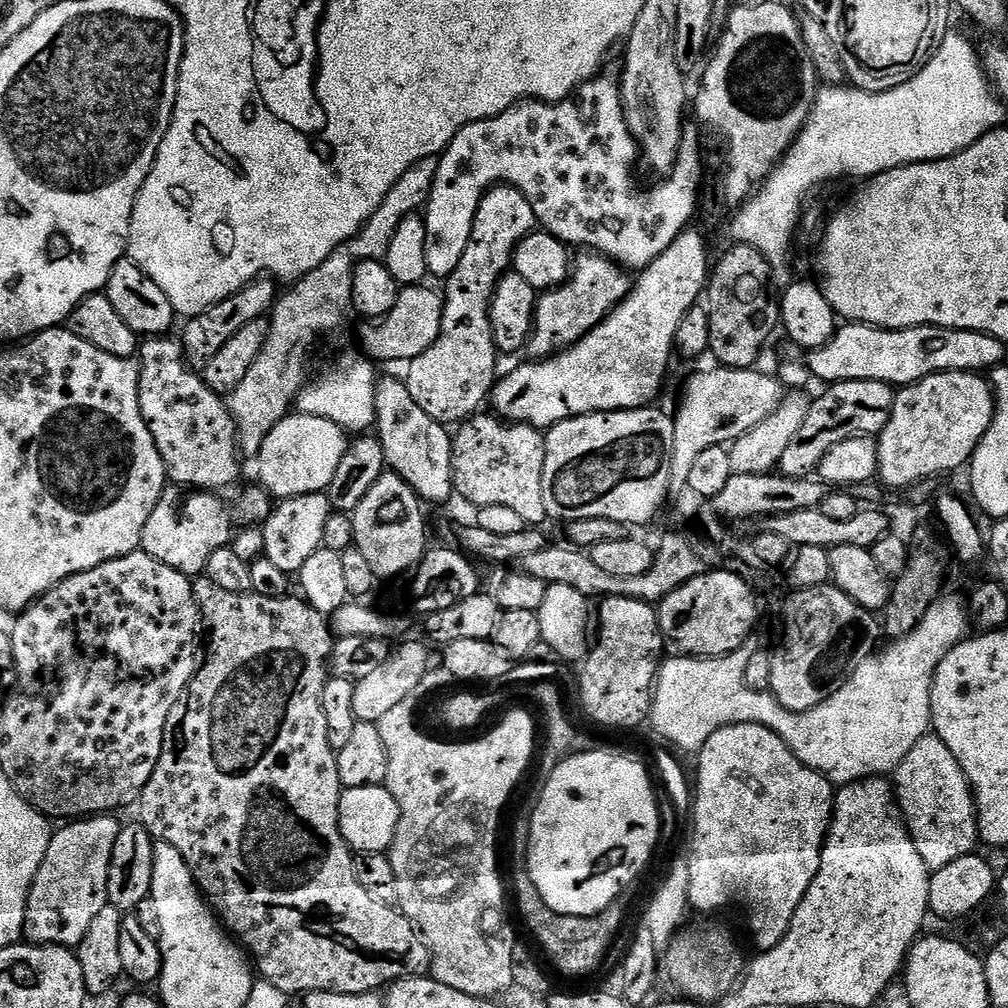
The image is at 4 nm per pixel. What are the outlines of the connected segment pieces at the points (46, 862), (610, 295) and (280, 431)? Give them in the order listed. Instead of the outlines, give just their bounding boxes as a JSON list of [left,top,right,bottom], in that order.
[[23,814,122,949],[526,250,634,362],[246,414,349,501]]

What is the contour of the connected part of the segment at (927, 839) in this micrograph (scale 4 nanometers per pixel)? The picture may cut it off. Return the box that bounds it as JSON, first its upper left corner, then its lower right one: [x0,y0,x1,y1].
[894,734,978,870]

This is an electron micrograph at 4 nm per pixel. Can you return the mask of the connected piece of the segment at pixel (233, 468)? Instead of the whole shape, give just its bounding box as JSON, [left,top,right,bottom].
[138,334,242,492]

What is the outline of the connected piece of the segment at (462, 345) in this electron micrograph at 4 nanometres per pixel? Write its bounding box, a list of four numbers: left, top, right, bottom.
[406,184,537,426]

